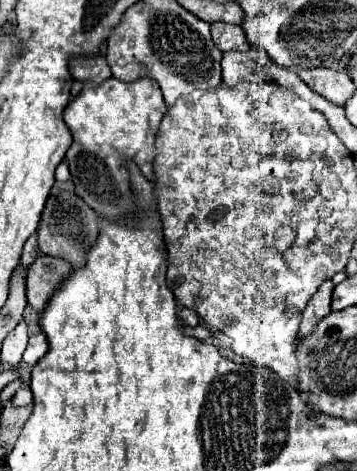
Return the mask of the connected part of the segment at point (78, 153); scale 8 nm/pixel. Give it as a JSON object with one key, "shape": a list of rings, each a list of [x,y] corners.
{"shape":[[[147,76],[133,82],[107,78],[101,84],[83,82],[79,96],[65,108],[65,124],[73,134],[73,144],[65,154],[71,170],[75,192],[101,216],[111,220],[133,214],[135,204],[129,190],[129,172],[123,166],[127,158],[137,162],[143,176],[153,180],[151,162],[155,158],[155,134],[167,106],[163,102],[159,84]]]}

